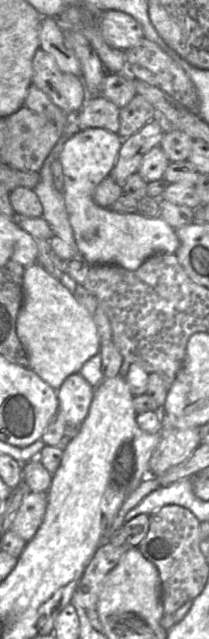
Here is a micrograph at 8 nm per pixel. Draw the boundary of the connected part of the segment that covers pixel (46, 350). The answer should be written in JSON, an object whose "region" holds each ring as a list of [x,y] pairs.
{"region":[[[39,263],[25,267],[23,300],[16,321],[16,332],[28,355],[29,368],[55,390],[61,387],[68,376],[79,373],[82,366],[100,350],[98,330],[88,310],[60,280],[53,278]]]}

